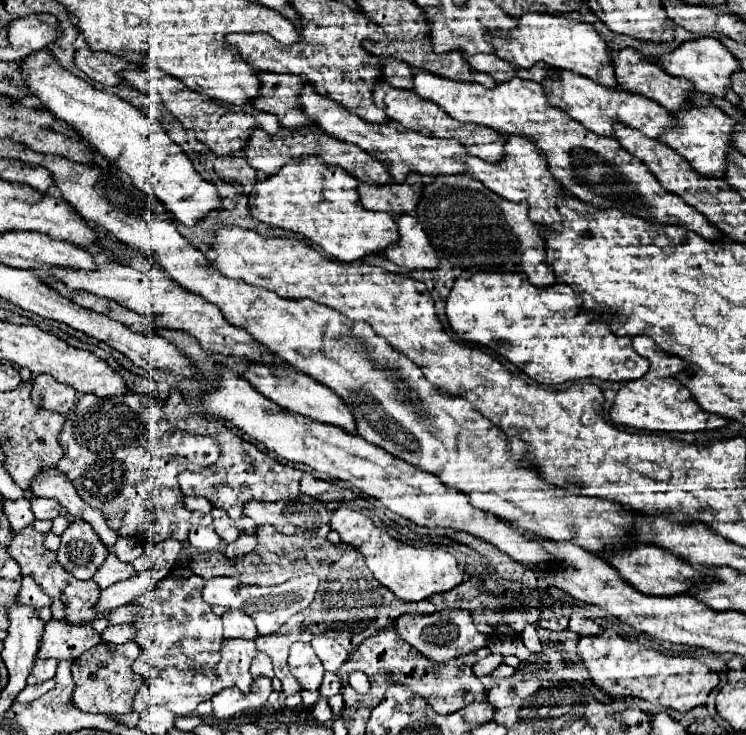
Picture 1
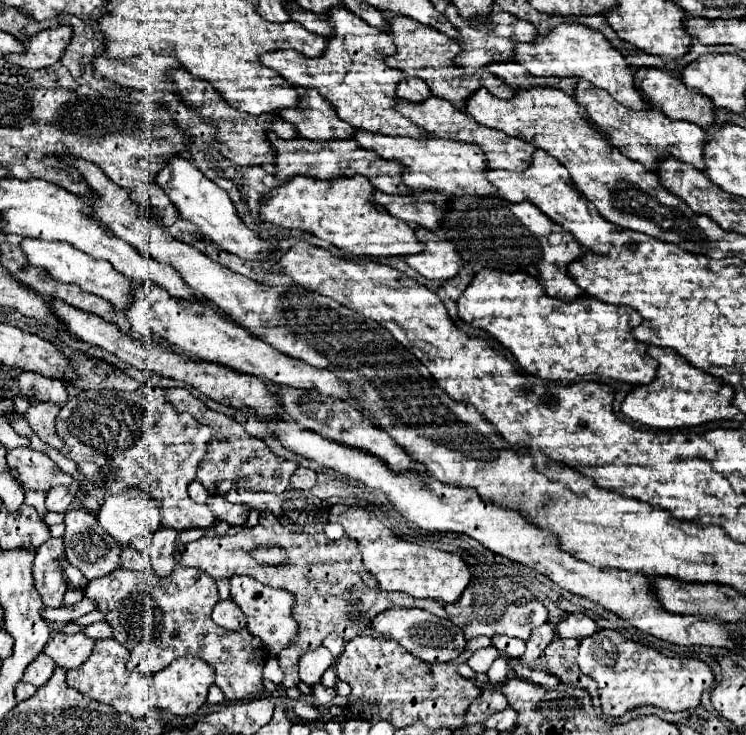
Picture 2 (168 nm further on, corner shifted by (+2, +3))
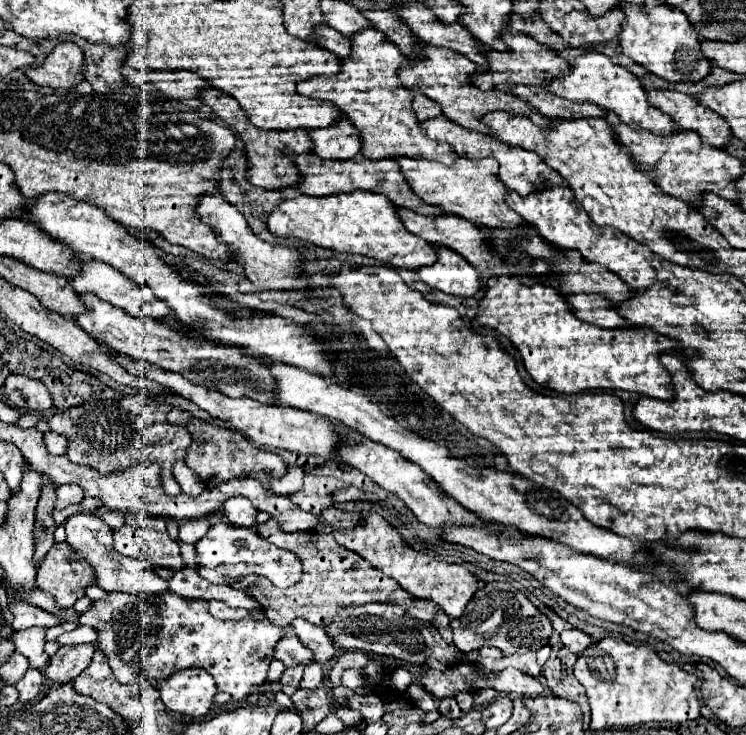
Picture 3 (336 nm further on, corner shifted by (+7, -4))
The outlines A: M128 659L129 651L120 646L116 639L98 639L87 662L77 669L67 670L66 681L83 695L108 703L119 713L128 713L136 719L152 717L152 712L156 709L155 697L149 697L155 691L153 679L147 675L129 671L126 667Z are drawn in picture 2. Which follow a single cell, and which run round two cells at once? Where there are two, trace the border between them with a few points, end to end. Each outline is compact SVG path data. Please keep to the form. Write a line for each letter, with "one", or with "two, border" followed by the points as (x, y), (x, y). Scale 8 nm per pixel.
A: one

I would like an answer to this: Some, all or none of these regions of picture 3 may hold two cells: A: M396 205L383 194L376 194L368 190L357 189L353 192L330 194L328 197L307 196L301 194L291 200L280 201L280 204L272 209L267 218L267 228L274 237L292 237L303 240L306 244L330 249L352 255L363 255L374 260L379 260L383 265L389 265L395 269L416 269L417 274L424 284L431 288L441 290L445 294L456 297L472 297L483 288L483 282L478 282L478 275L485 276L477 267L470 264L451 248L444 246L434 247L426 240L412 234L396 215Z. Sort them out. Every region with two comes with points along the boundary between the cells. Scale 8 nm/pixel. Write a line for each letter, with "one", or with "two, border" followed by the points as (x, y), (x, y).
A: two, border (437, 247), (435, 250), (436, 259), (430, 265), (421, 265), (416, 269)

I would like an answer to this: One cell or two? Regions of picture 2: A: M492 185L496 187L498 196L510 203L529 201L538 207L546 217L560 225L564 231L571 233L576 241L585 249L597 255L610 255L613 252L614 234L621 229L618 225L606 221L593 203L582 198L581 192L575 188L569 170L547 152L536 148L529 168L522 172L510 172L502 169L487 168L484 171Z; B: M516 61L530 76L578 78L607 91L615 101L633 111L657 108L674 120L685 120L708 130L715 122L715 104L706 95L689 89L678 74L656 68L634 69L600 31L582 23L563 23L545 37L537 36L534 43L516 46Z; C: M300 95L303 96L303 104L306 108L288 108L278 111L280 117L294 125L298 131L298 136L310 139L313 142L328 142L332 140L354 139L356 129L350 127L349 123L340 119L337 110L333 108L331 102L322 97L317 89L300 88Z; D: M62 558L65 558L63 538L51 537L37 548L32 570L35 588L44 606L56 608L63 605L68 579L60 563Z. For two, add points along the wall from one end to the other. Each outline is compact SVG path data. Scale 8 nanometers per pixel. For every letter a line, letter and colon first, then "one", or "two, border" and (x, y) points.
A: one
B: two, border (635, 69), (633, 72), (634, 85), (652, 107)
C: one
D: one

